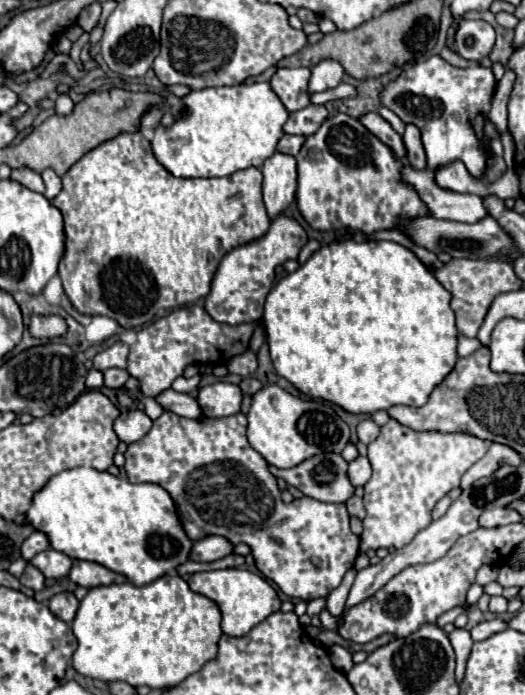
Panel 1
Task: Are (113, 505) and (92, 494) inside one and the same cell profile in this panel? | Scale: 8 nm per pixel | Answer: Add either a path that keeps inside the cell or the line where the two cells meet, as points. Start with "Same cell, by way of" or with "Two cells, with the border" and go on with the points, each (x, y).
Same cell, by way of (102, 495)

